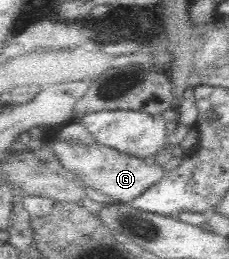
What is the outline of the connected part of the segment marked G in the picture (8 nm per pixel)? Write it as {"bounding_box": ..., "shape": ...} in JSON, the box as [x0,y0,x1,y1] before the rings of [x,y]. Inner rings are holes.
{"bounding_box":[52,141,165,204],"shape":[[[58,141],[52,143],[58,161],[68,171],[72,172],[84,186],[104,194],[119,204],[132,204],[142,193],[160,181],[165,171],[162,166],[151,160],[140,159],[100,144],[84,146],[72,142]]]}

